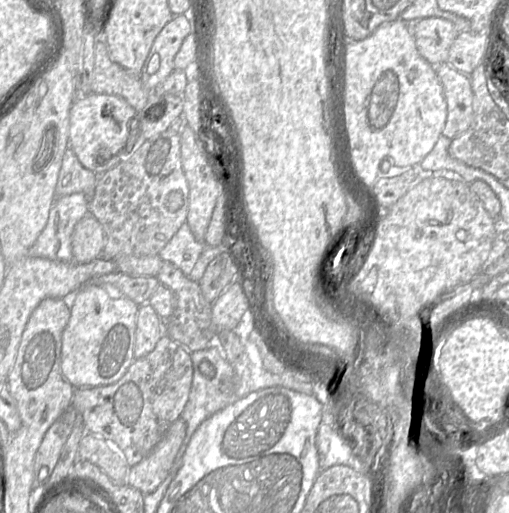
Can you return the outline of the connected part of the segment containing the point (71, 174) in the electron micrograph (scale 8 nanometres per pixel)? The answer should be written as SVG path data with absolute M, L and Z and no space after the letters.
M68 147L63 155L62 165L55 188L56 198L73 193L83 193L91 197L94 193L99 175L85 168Z

